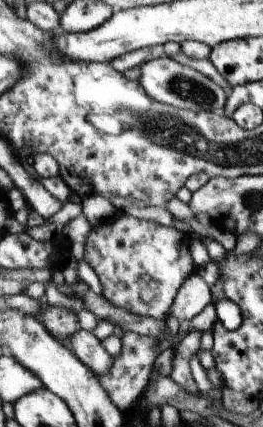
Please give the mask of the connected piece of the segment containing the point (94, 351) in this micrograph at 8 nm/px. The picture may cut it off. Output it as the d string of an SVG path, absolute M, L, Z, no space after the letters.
M80 328L78 333L74 333L70 337L67 346L94 374L102 377L102 375L106 375L110 371L114 359L108 354L101 341L94 336L91 330Z

